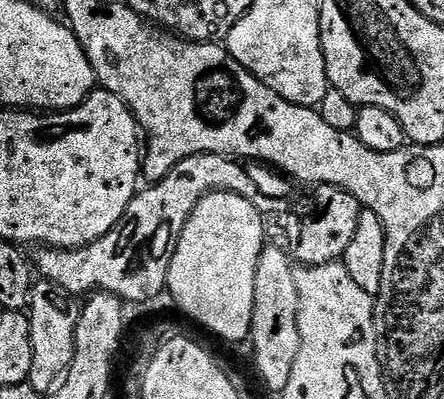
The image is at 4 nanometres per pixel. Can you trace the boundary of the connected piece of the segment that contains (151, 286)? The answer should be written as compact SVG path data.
M187 155L174 165L174 169L170 169L170 173L166 173L166 177L162 177L162 181L145 186L145 191L144 188L137 190L115 231L106 233L88 247L44 247L37 250L40 252L36 259L34 255L34 267L39 278L66 289L73 297L103 293L116 295L128 305L148 303L160 294L163 296L168 285L170 261L178 249L182 229L186 229L186 221L207 195L221 191L246 197L246 201L250 201L250 205L265 217L285 214L283 201L271 199L244 167L247 166L231 155Z

